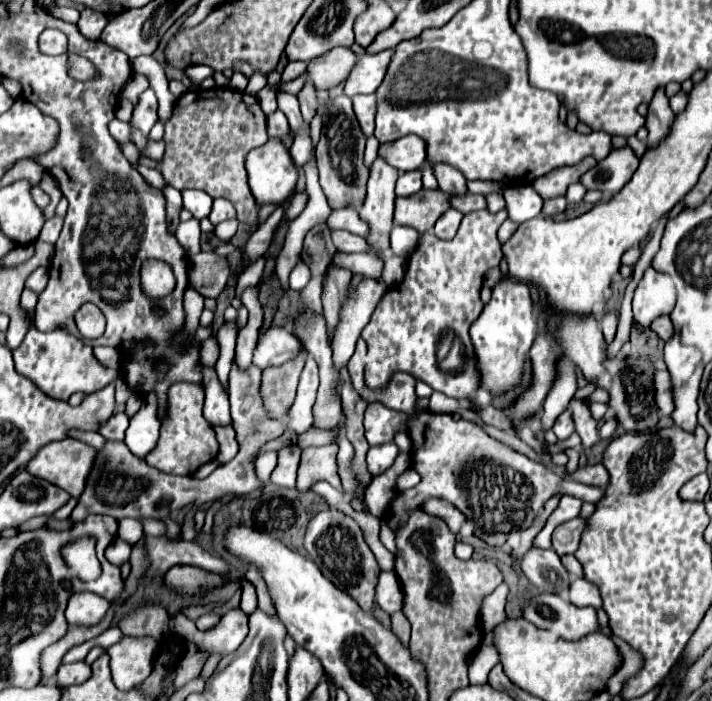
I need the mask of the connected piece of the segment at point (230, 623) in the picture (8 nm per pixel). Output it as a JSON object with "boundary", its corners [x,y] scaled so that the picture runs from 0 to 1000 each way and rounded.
{"boundary":[[[323,870],[317,873],[309,887],[292,899],[278,899],[270,884],[264,884],[258,876],[250,876],[239,884],[239,893],[250,896],[250,902],[258,910],[267,910],[267,916],[275,916],[281,927],[295,939],[301,933],[317,936],[323,930],[331,930],[334,922],[348,907],[348,879],[340,870]]]}

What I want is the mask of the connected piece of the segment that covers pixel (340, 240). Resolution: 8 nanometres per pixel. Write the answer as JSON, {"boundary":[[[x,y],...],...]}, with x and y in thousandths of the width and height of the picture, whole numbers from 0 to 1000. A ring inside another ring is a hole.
{"boundary":[[[472,328],[472,331],[466,331],[466,345],[469,345],[469,351],[472,351],[475,359],[486,359],[486,362],[492,362],[492,359],[520,362],[520,357],[522,357],[522,354],[514,348],[511,340],[497,337],[497,334],[486,331],[486,328]]]}

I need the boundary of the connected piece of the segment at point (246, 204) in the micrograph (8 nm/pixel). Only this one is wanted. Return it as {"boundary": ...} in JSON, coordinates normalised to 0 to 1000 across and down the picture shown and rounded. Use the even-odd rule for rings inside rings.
{"boundary":[[[306,123],[261,131],[247,143],[244,163],[233,174],[233,220],[228,225],[225,245],[247,271],[278,268],[292,274],[298,282],[312,280],[323,285],[331,297],[334,314],[340,320],[360,322],[365,291],[354,282],[343,225],[351,211],[368,208],[374,200],[374,163],[357,137]]]}

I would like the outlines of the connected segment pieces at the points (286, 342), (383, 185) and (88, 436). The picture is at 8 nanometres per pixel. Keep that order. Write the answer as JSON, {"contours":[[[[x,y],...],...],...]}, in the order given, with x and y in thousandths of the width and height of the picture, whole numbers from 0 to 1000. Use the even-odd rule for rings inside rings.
{"contours":[[[[382,465],[365,485],[357,499],[357,519],[365,525],[396,522],[413,514],[424,502],[421,485],[410,479],[396,465]]],[[[528,225],[520,240],[517,277],[506,297],[506,308],[522,322],[522,340],[517,342],[537,368],[545,348],[545,337],[551,328],[551,302],[553,302],[553,260],[559,254],[559,243],[545,237],[539,225]]],[[[101,613],[98,622],[121,631],[121,633],[126,633],[126,636],[135,636],[138,642],[146,639],[146,631],[149,631],[149,625],[146,625],[143,619],[138,619],[138,616],[110,616],[110,613]]]]}

